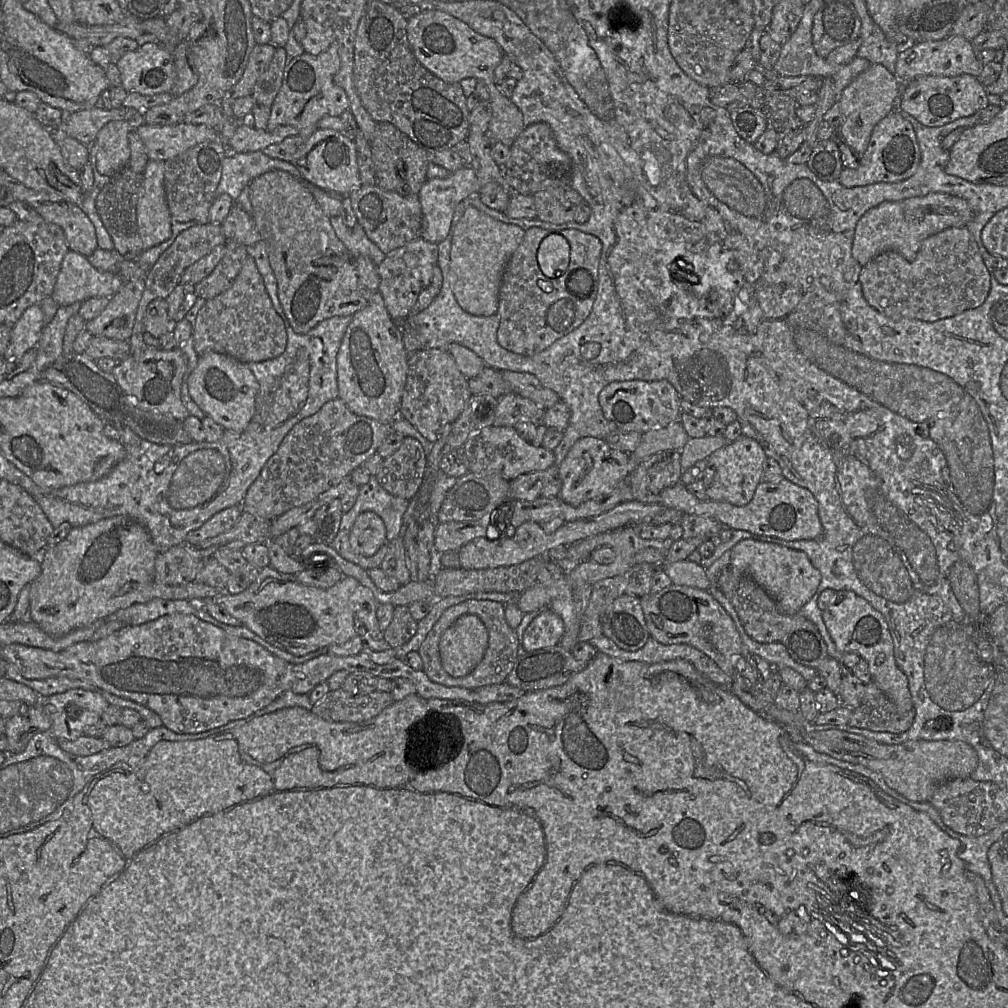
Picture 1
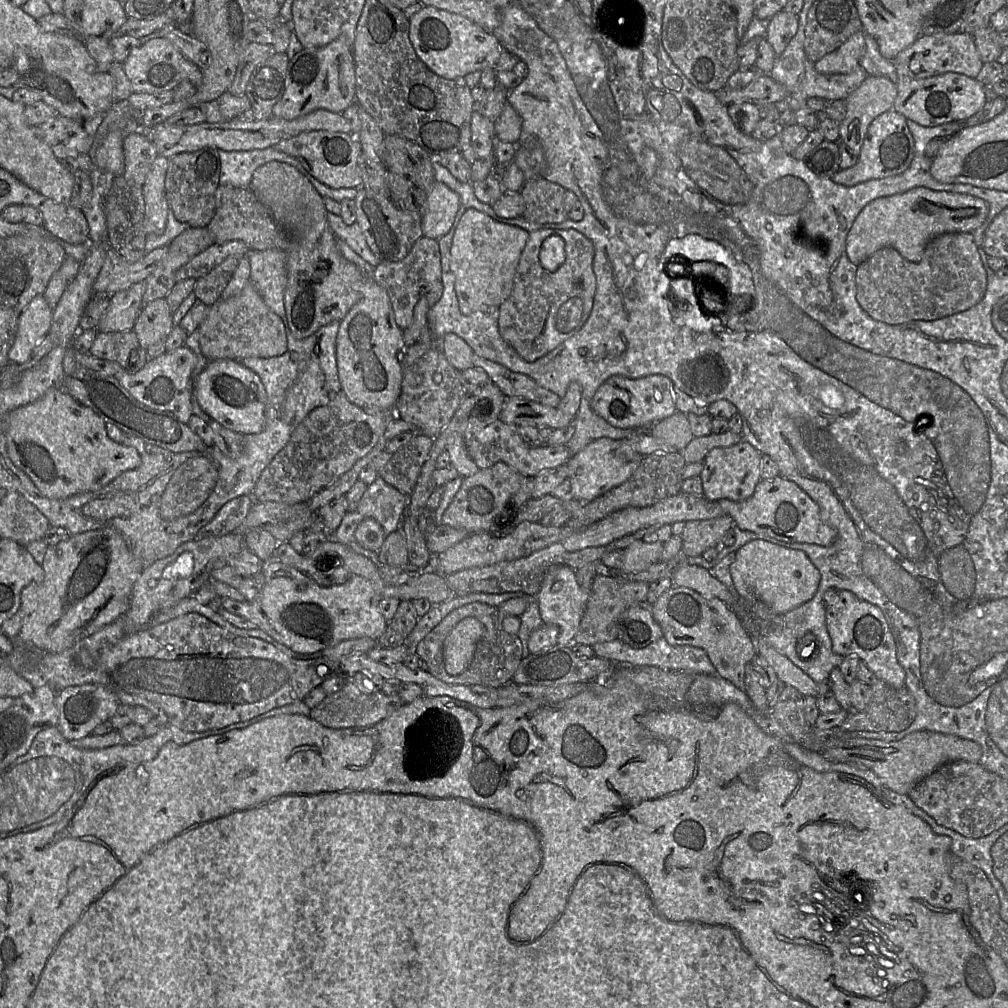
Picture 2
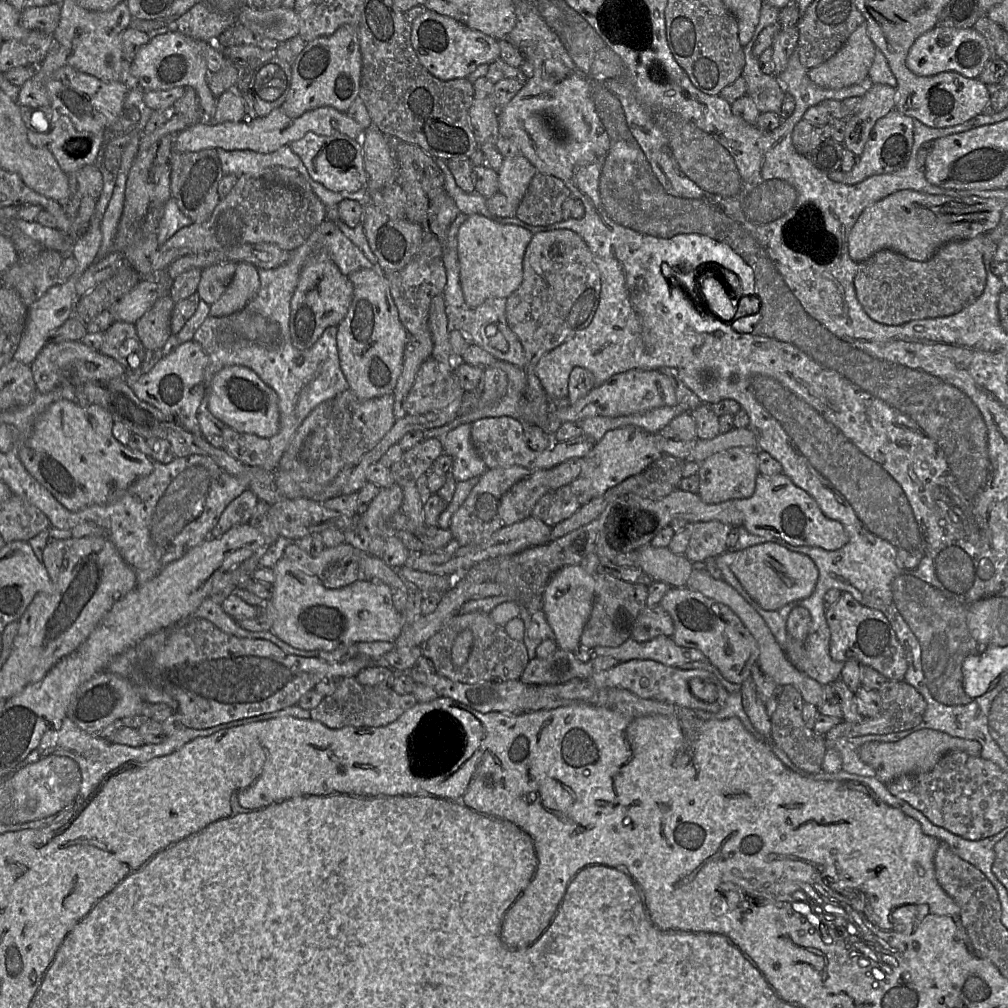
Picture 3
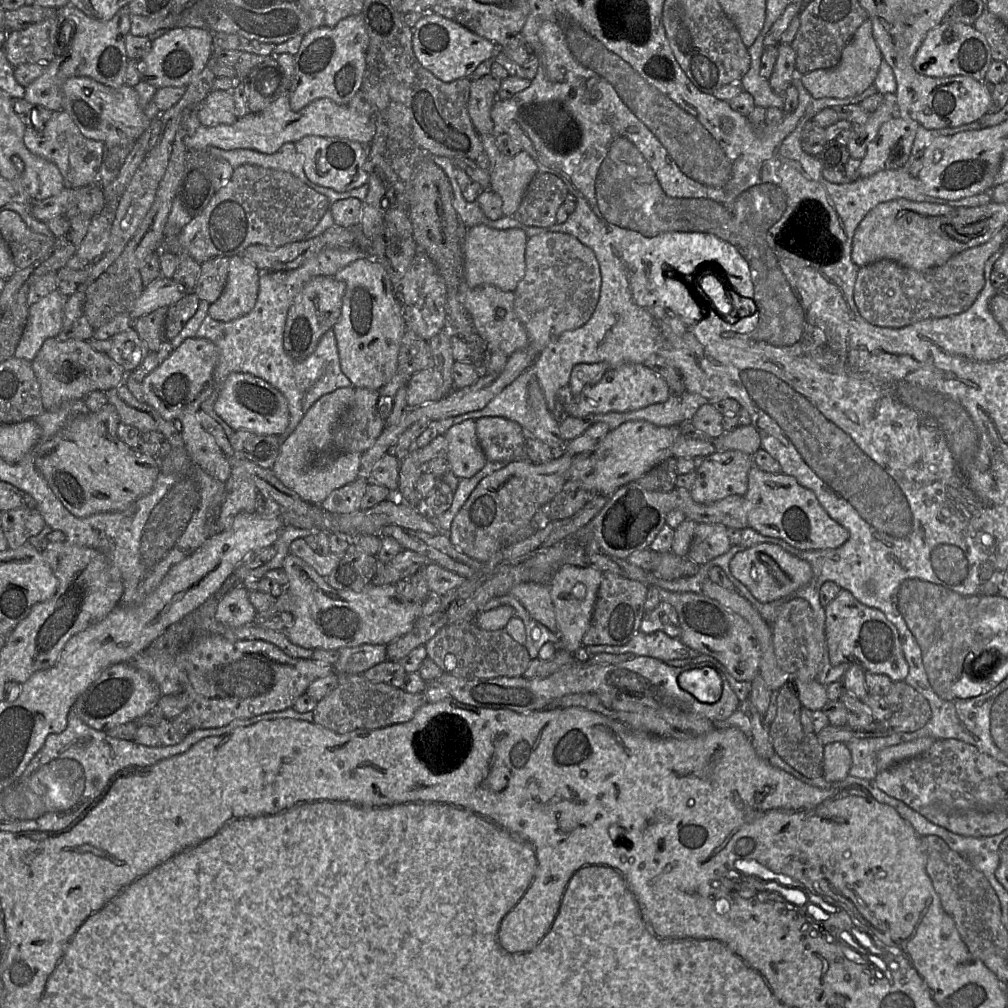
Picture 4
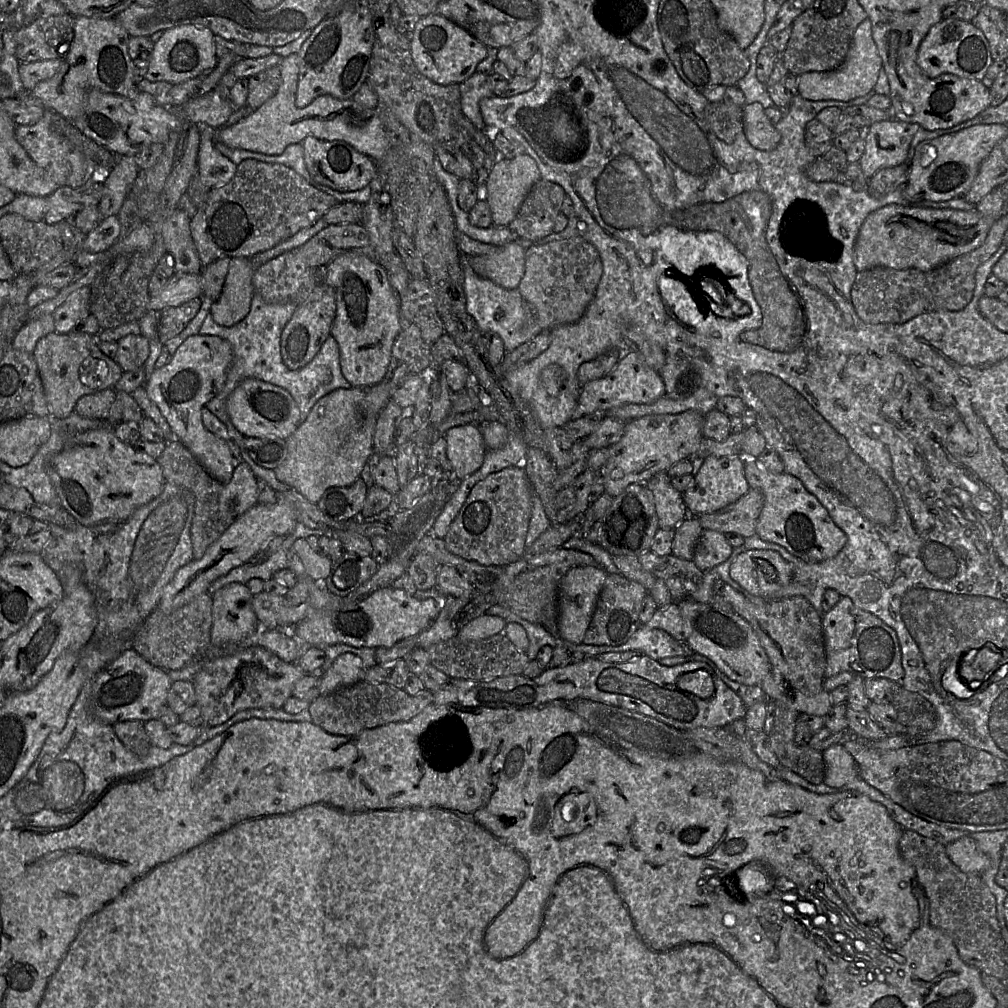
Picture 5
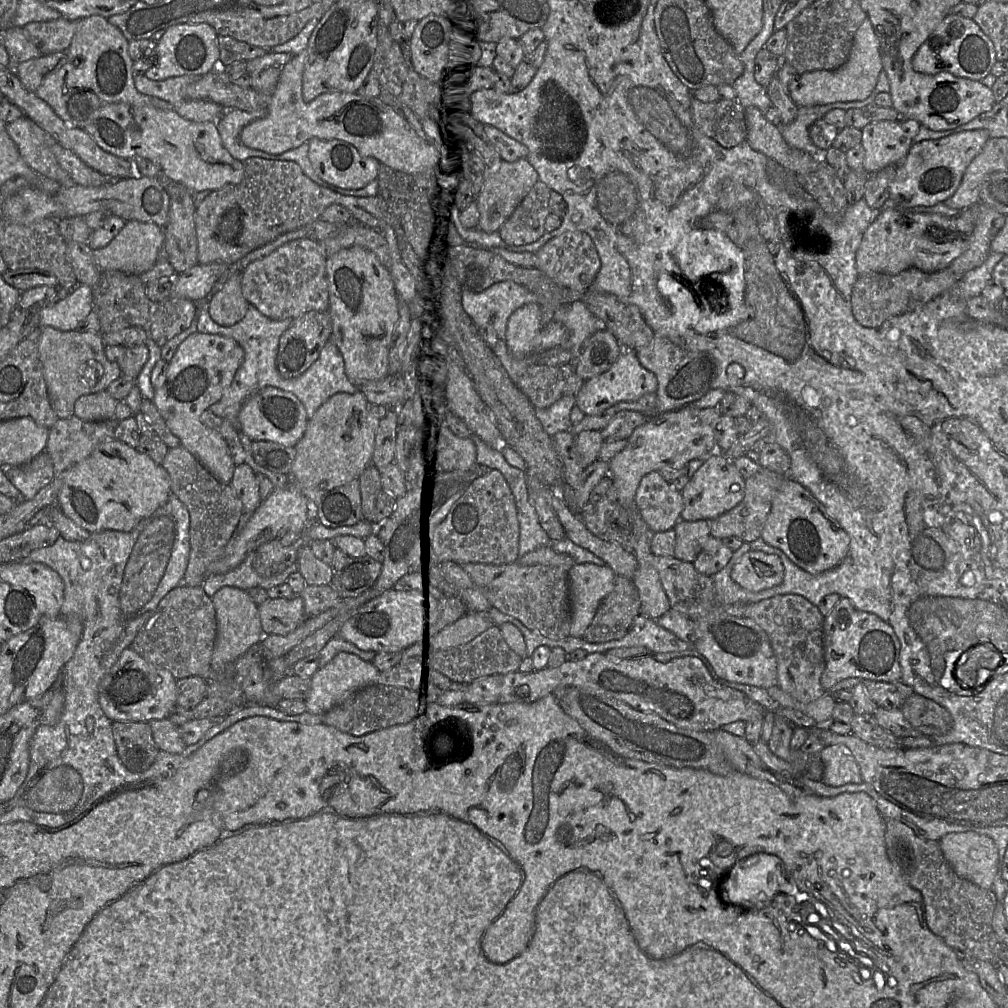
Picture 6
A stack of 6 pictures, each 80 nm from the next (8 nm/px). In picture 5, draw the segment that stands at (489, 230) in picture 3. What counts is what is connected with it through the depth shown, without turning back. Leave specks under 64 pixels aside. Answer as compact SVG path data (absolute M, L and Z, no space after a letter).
M516 242L495 247L493 252L469 257L469 264L478 276L505 289L517 289L525 271L525 249Z

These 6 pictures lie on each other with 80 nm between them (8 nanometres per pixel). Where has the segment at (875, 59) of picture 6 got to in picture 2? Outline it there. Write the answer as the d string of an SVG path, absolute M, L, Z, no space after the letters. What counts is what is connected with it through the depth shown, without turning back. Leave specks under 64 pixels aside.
M865 31L854 33L846 42L833 52L815 63L817 72L829 74L849 74L860 66L860 59L865 53Z

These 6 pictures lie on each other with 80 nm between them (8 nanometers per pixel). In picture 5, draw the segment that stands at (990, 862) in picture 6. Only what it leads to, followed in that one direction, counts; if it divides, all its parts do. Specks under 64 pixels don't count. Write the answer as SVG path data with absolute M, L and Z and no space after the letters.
M970 836L961 837L946 845L946 853L960 870L968 874L982 875L990 865L989 857Z

